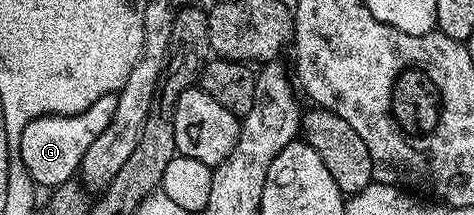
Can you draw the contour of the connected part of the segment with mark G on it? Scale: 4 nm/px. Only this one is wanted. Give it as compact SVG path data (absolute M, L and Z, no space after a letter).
M109 92L104 94L104 98L96 98L96 102L88 106L88 110L67 116L41 116L28 122L28 126L24 126L24 134L20 134L20 156L39 189L56 190L62 183L75 179L79 175L84 154L88 154L88 146L92 146L92 142L100 138L104 130L108 130L108 122L112 122L112 116L116 114L117 102L117 95Z

